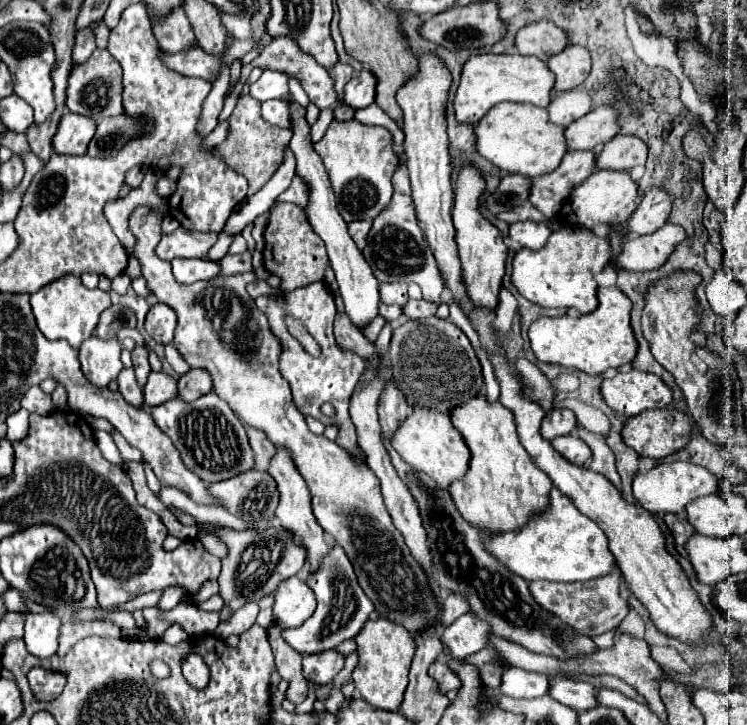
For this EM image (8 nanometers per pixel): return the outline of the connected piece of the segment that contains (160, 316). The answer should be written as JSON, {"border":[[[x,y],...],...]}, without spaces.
{"border":[[[154,304],[146,314],[146,332],[160,344],[170,344],[176,330],[176,314],[166,304]]]}

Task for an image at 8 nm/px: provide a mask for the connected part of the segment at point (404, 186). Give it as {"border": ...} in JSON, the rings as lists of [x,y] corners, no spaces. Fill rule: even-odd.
{"border":[[[398,164],[394,178],[392,178],[392,186],[394,186],[394,196],[392,196],[390,204],[374,218],[374,224],[370,230],[370,242],[364,248],[364,258],[368,264],[372,264],[370,268],[380,282],[412,280],[422,288],[424,300],[440,302],[440,292],[444,290],[444,286],[442,286],[442,278],[438,274],[434,256],[432,256],[428,244],[424,242],[422,230],[420,230],[416,214],[414,214],[406,164]],[[410,262],[418,262],[418,264],[410,264]]]}

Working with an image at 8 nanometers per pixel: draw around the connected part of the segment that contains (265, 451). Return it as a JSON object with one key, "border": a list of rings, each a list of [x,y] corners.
{"border":[[[246,426],[246,434],[250,440],[250,446],[254,450],[254,468],[256,470],[268,470],[270,458],[276,452],[276,446],[266,438],[266,434],[262,434],[262,430],[252,430],[252,426]]]}

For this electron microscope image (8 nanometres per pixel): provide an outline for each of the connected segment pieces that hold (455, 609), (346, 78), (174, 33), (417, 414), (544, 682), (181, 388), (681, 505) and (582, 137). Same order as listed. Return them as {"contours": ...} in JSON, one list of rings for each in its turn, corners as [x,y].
{"contours":[[[[448,594],[444,600],[444,614],[442,614],[442,626],[450,626],[458,616],[466,614],[470,608],[466,606],[466,598],[462,594]]],[[[336,62],[332,68],[330,68],[330,76],[334,78],[334,90],[336,90],[336,104],[342,102],[342,90],[346,86],[346,82],[350,82],[350,78],[354,76],[354,68],[350,64],[344,64],[344,62]]],[[[180,6],[178,10],[170,10],[166,18],[150,18],[150,22],[160,22],[160,28],[152,26],[152,30],[164,52],[180,52],[196,42],[192,26]]],[[[416,408],[396,430],[392,446],[406,464],[434,478],[434,482],[438,482],[438,486],[442,486],[444,490],[448,490],[452,482],[462,480],[470,466],[470,448],[466,446],[464,438],[458,436],[458,430],[454,430],[446,414],[440,414],[434,410]]],[[[504,664],[500,694],[510,698],[540,698],[546,696],[548,688],[550,682],[546,674],[530,674],[526,670]]],[[[192,368],[178,380],[178,396],[186,402],[192,402],[212,390],[212,378],[206,374],[206,370]]],[[[672,462],[672,464],[658,464],[644,474],[636,474],[632,482],[632,490],[640,506],[644,506],[652,514],[656,512],[684,514],[686,506],[692,500],[718,492],[718,478],[702,466],[694,466],[692,462]]],[[[598,106],[586,116],[572,122],[564,136],[568,140],[570,150],[594,150],[610,142],[620,132],[618,126],[618,110],[612,106]]]]}

